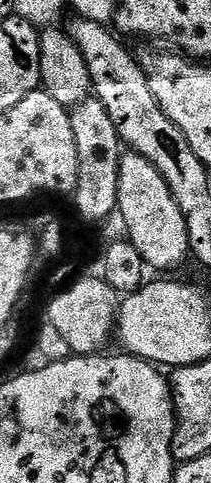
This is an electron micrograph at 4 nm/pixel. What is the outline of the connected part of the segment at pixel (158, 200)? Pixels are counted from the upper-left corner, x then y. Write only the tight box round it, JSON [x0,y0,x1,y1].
[117,151,191,269]

